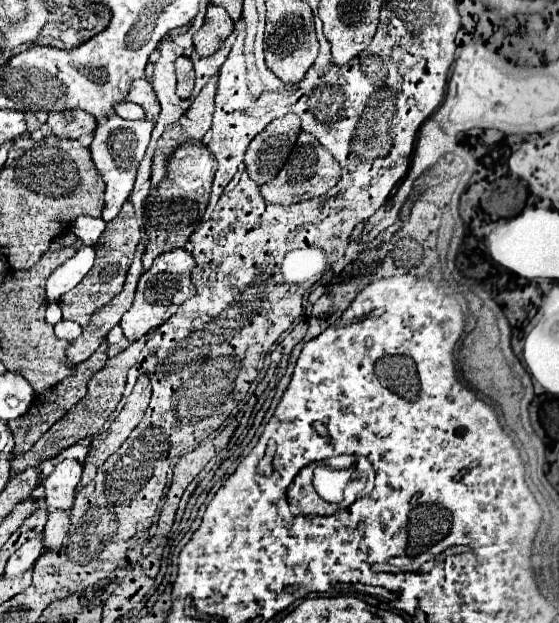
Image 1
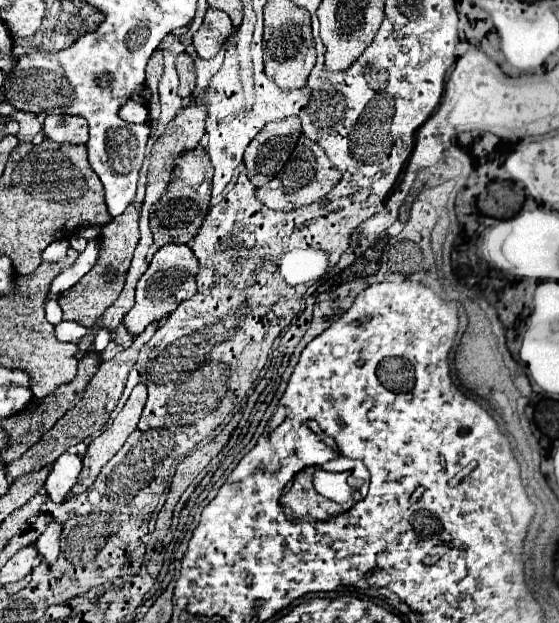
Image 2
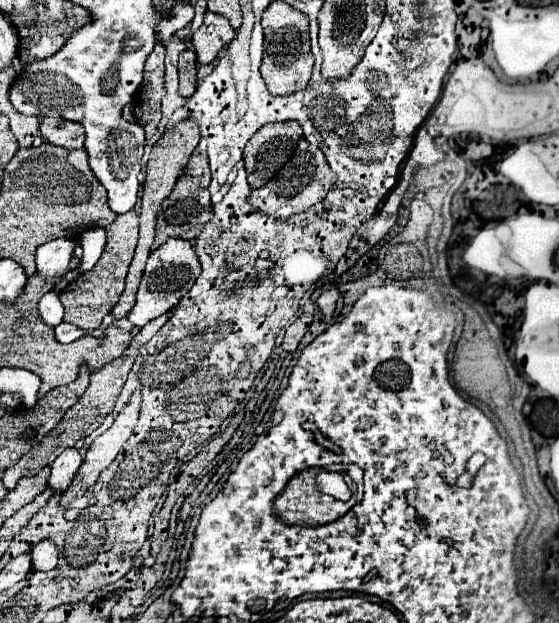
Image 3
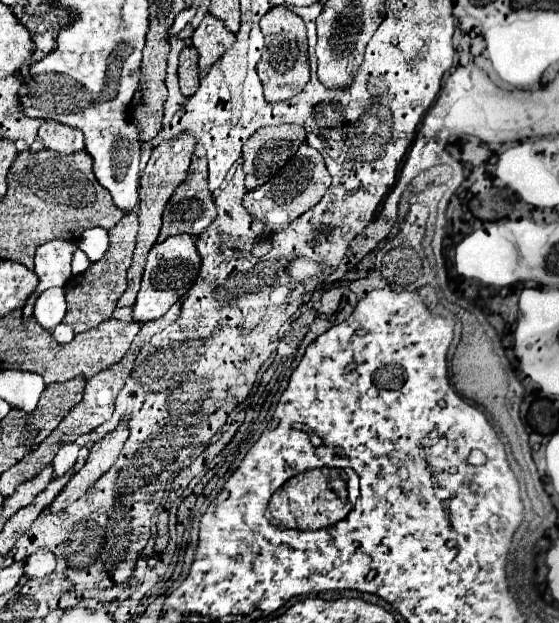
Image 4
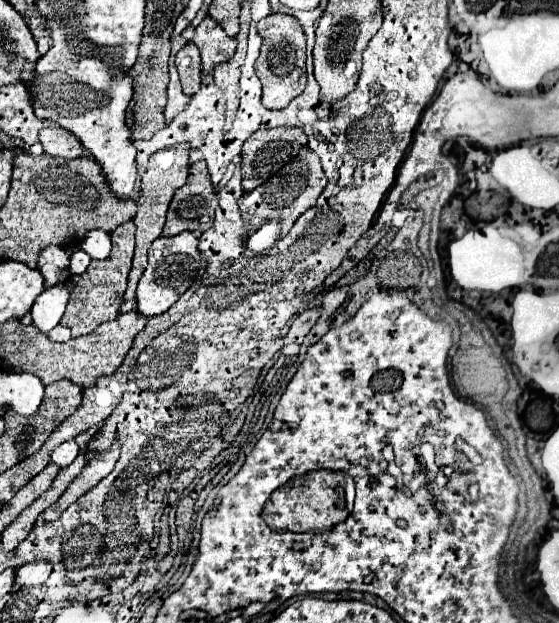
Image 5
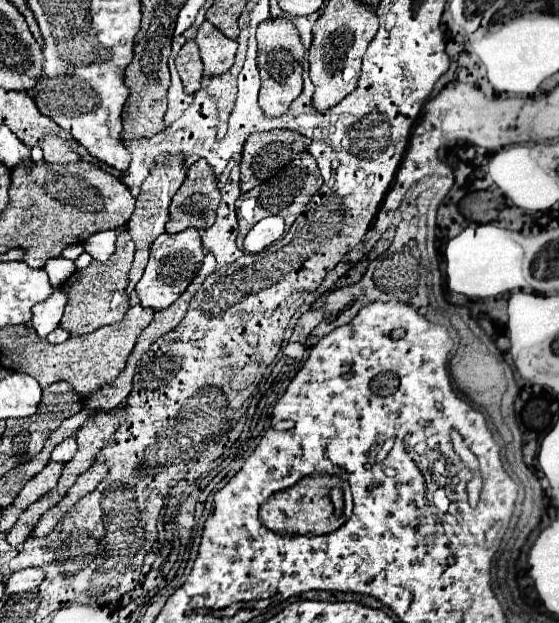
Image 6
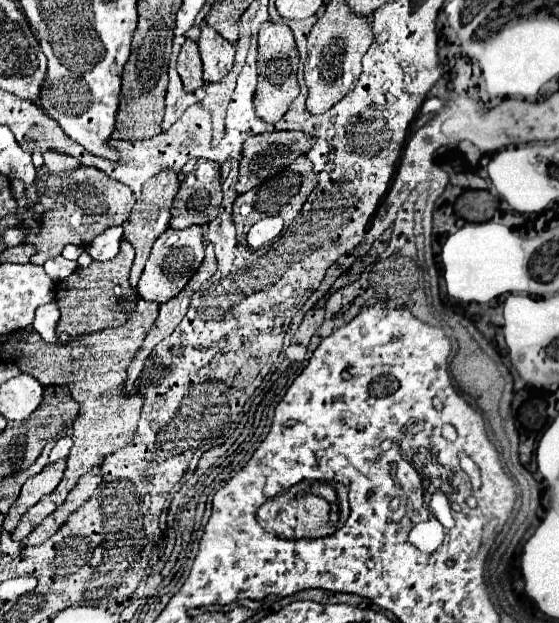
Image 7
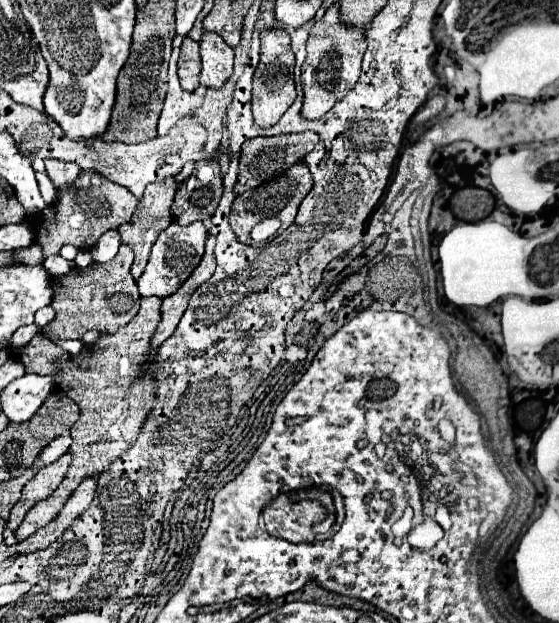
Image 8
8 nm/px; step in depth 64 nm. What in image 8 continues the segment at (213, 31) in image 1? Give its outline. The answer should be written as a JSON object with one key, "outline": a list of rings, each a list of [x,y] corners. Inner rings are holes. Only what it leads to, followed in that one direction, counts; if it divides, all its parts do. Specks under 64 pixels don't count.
{"outline":[[[204,32],[200,40],[200,56],[202,56],[200,84],[214,90],[222,88],[232,74],[234,50],[220,36]]]}

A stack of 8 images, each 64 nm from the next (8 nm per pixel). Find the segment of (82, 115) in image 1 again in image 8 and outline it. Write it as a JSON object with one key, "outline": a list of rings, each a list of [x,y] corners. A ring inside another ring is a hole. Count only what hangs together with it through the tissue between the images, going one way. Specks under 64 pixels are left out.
{"outline":[[[46,160],[46,172],[50,176],[50,180],[54,182],[54,186],[58,190],[62,190],[64,186],[70,186],[72,182],[76,182],[76,178],[80,176],[80,166],[72,164],[72,162],[60,162],[60,160]]]}

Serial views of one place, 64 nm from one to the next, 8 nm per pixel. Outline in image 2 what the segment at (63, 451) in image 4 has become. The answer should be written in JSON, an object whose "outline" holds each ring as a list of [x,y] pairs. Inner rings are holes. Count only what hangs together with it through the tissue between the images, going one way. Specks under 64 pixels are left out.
{"outline":[[[64,452],[52,466],[50,476],[44,484],[48,498],[52,498],[54,502],[64,502],[66,494],[72,490],[72,486],[78,480],[78,474],[82,470],[82,460],[78,454],[70,454]]]}

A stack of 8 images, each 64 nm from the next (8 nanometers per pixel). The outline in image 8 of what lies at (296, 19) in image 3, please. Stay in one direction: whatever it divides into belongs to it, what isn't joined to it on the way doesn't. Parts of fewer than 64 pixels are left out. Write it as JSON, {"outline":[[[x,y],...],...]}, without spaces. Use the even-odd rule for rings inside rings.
{"outline":[[[280,28],[264,30],[260,64],[254,72],[254,88],[252,88],[252,114],[254,114],[254,124],[258,128],[274,126],[294,102],[296,90],[294,90],[292,72],[294,72],[294,52],[290,50],[290,36],[286,34],[286,30]]]}

